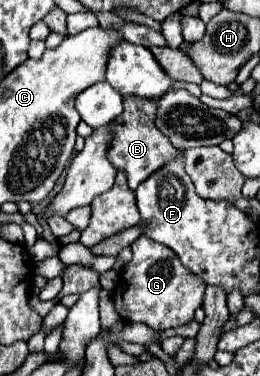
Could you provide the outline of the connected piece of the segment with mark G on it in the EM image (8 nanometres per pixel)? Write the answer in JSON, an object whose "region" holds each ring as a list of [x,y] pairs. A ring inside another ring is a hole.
{"region":[[[139,236],[133,244],[133,260],[119,274],[119,284],[113,292],[115,310],[125,322],[141,322],[157,332],[189,324],[197,308],[203,306],[205,286],[179,262],[177,254],[153,240]]]}

